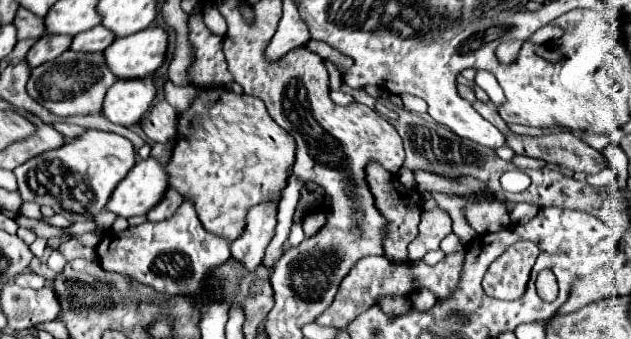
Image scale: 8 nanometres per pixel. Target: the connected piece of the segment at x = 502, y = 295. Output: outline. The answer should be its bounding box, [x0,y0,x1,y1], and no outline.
[482,242,538,300]

